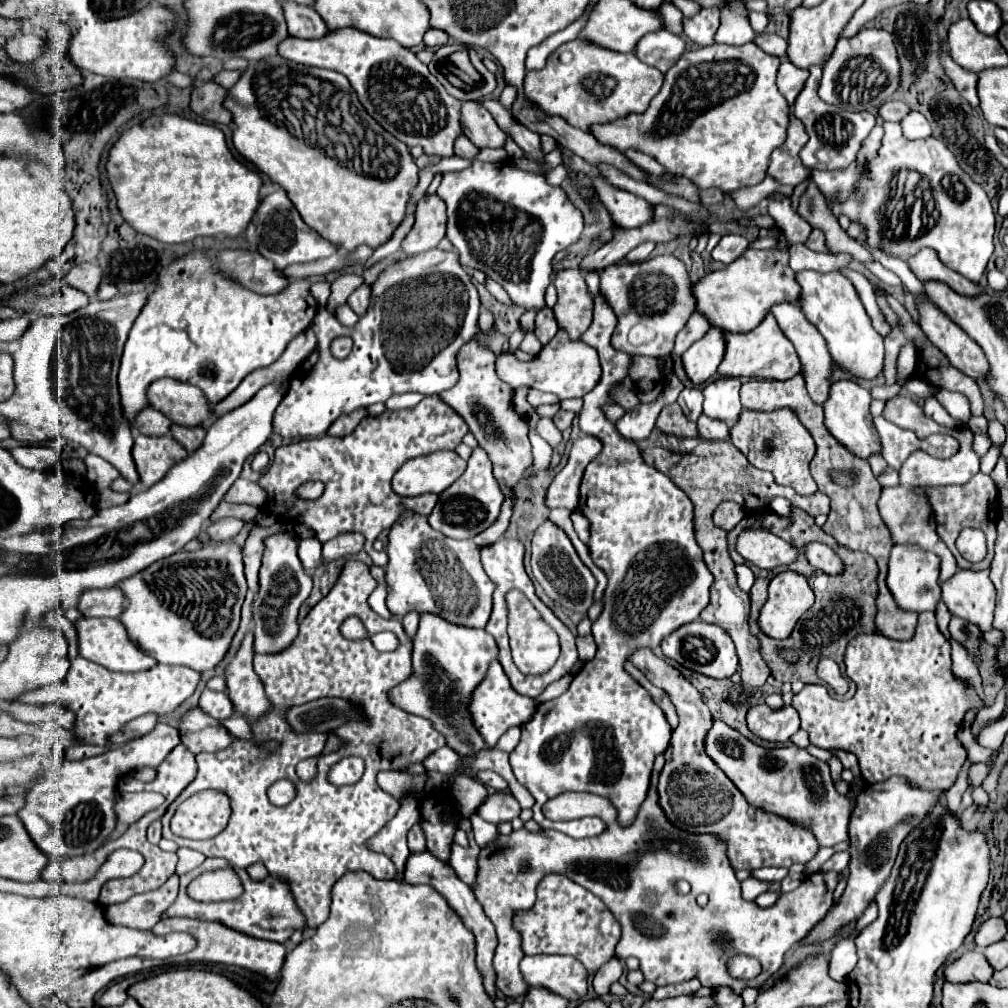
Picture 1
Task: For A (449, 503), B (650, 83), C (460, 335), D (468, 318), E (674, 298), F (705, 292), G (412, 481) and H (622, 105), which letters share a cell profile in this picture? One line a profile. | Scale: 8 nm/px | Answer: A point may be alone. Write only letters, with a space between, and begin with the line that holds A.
A
B H
C D
E
F
G

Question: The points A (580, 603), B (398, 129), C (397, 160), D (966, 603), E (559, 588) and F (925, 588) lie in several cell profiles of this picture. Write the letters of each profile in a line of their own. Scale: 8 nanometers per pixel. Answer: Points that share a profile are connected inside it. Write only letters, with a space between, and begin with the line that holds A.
A E
B
C
D
F

